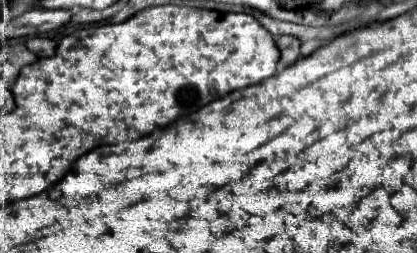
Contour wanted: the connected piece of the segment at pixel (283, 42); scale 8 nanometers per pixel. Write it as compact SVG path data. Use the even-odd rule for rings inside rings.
M279 35L277 45L281 51L281 67L287 67L299 59L299 39L293 35Z

